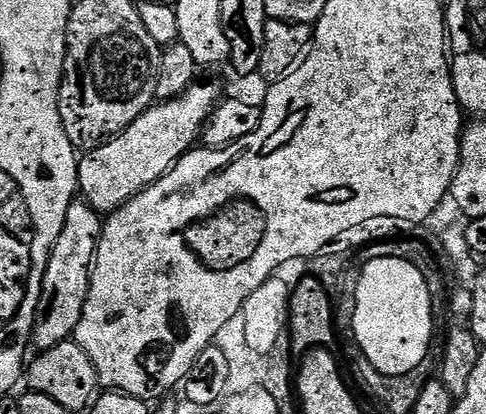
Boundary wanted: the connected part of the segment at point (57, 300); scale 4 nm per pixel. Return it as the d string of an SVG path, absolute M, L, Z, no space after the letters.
M73 198L70 209L66 209L62 233L58 233L58 241L54 241L52 246L42 281L36 323L32 326L32 343L37 352L59 343L67 343L75 336L90 289L92 262L96 259L96 244L100 241L101 226L101 212L93 209L84 198Z

